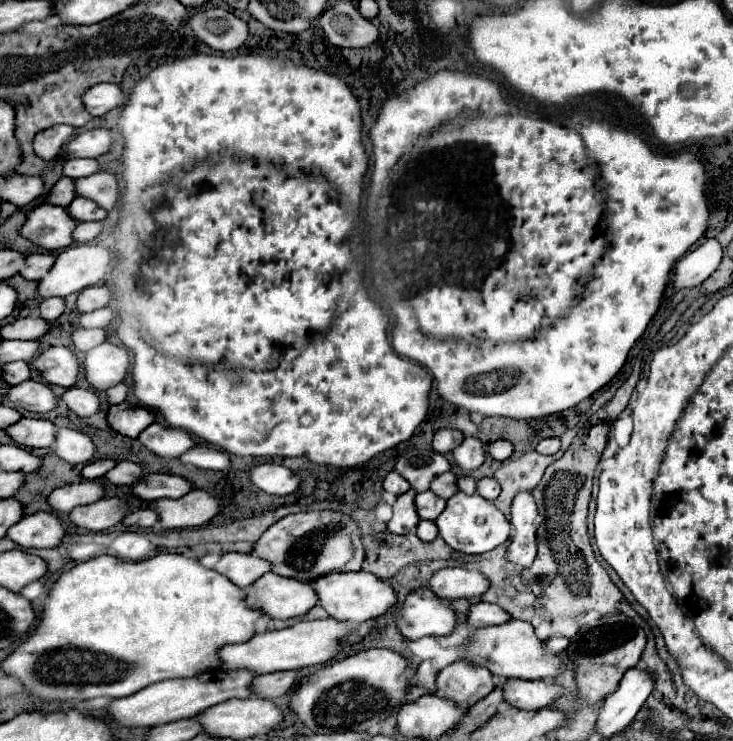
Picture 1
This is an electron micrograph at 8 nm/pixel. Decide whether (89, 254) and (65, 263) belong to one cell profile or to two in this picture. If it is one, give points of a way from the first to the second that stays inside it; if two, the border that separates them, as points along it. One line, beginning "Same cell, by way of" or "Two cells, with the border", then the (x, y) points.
Same cell, by way of (77, 254)

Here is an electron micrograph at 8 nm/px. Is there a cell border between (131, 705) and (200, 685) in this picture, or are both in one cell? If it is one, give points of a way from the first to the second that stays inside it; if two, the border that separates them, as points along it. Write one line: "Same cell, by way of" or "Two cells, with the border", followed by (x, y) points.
Same cell, by way of (166, 693)

